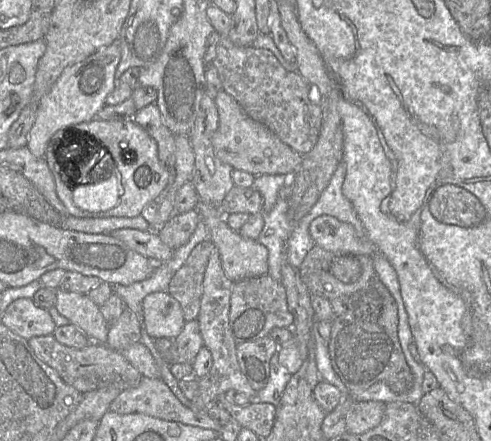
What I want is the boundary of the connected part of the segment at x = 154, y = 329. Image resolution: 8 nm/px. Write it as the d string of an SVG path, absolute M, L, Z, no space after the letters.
M167 291L147 295L142 309L143 328L153 339L175 339L186 323L180 303Z

